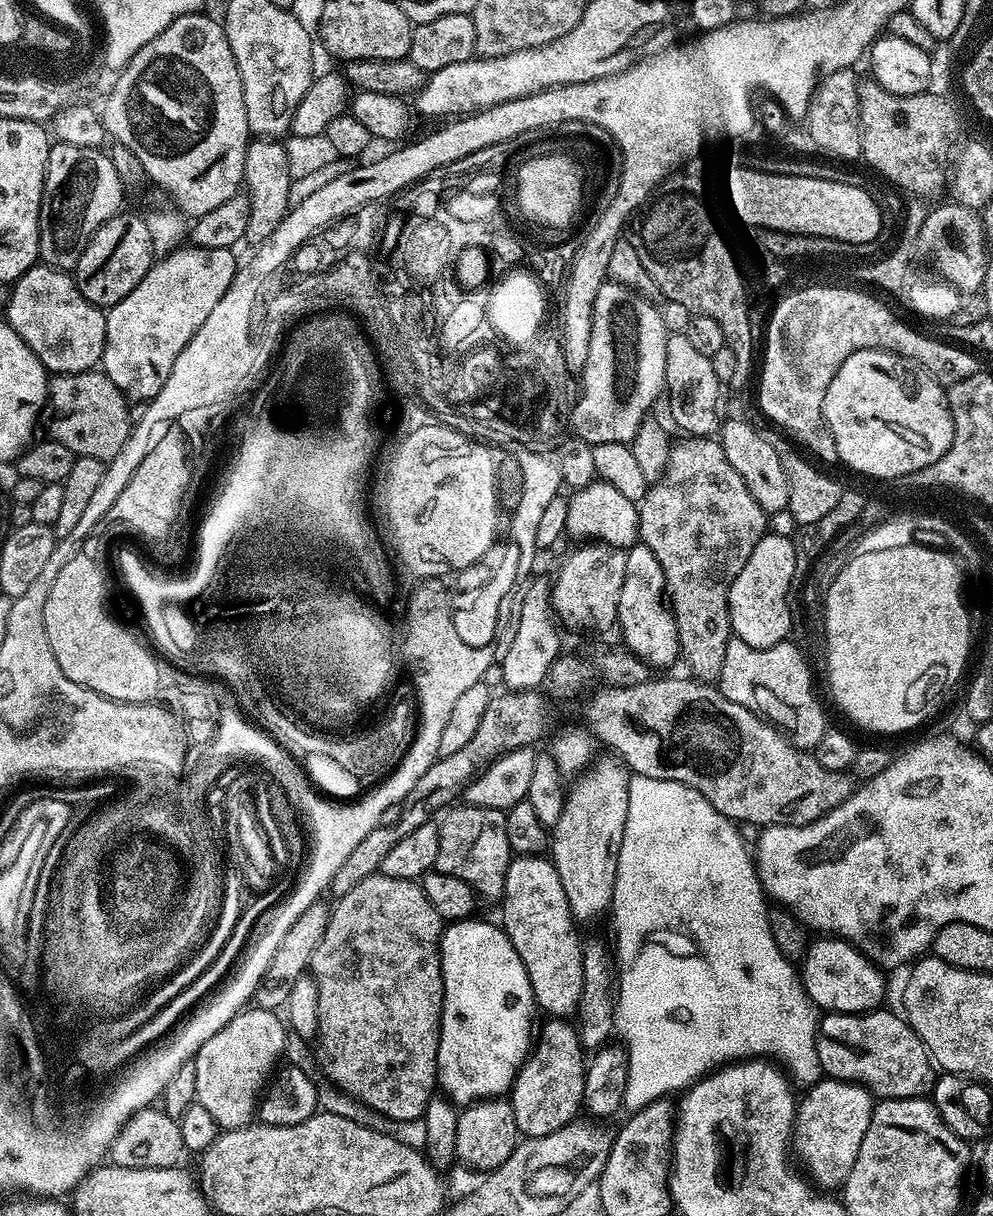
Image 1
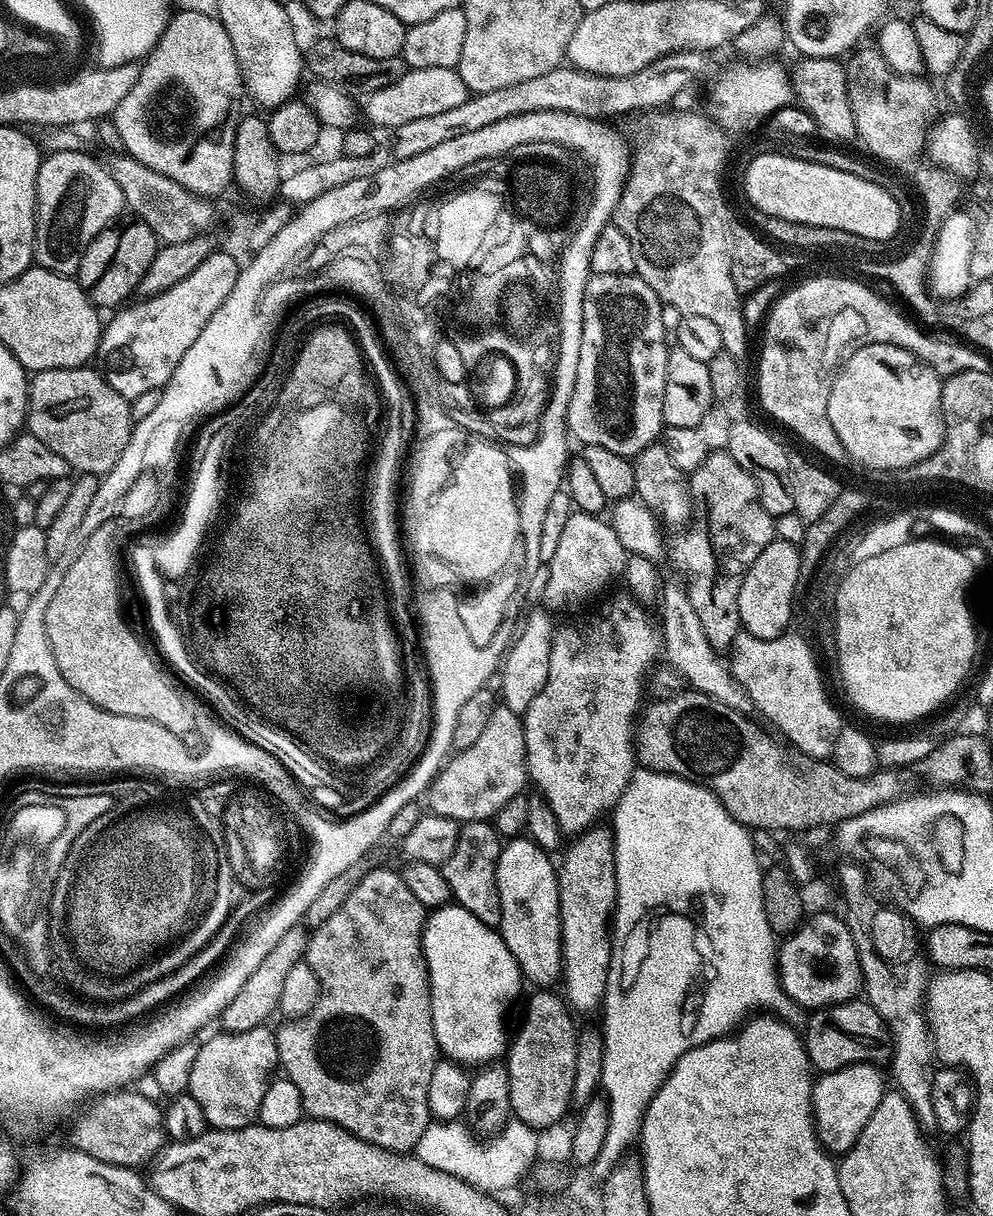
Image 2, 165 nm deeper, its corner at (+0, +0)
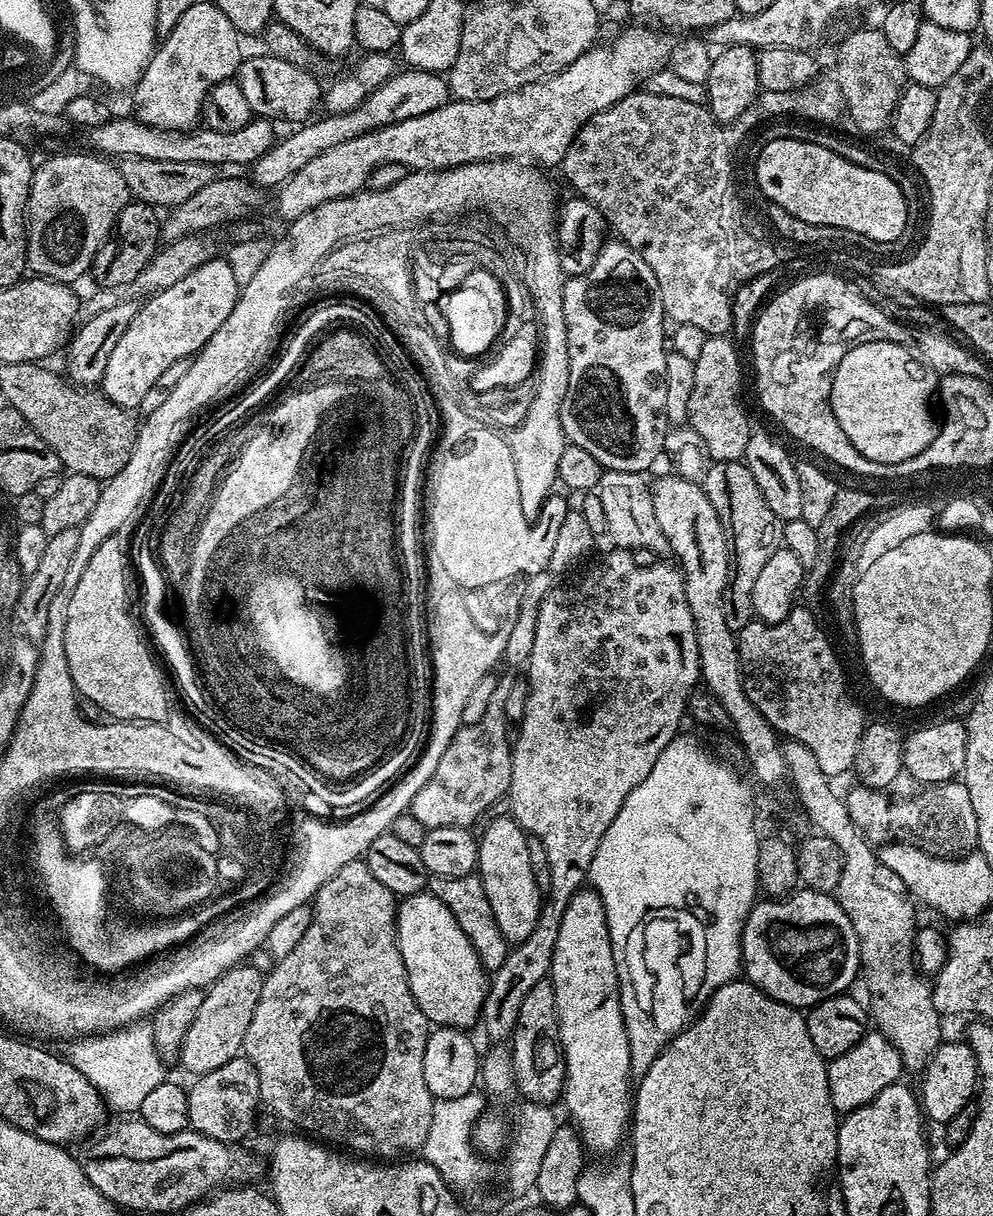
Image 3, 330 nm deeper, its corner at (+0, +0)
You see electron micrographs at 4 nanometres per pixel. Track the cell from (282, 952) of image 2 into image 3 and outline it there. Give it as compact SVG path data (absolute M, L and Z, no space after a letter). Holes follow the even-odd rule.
M241 962L235 968L227 969L204 992L178 1053L179 1067L193 1072L193 1077L205 1076L210 1070L218 1070L218 1066L241 1055L246 1029L250 1026L250 1018L254 1018L254 1006L264 985L262 972L250 965Z

